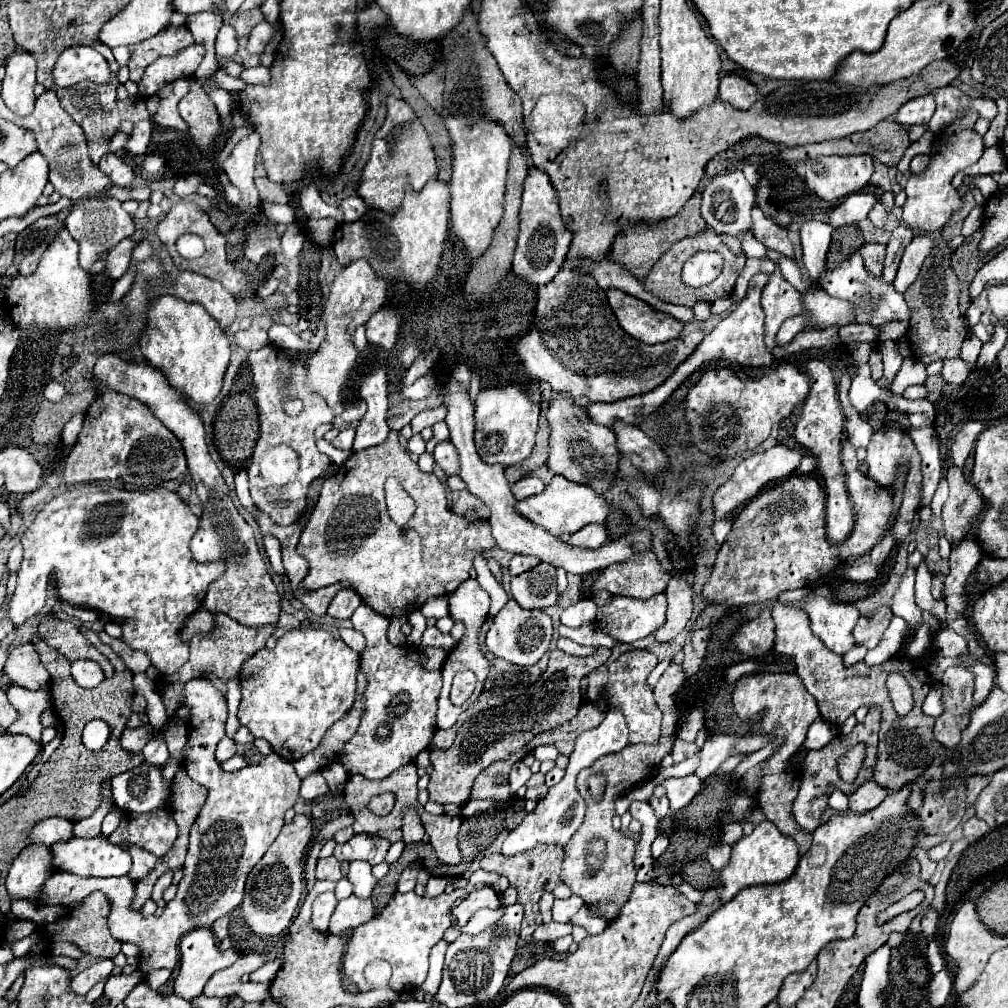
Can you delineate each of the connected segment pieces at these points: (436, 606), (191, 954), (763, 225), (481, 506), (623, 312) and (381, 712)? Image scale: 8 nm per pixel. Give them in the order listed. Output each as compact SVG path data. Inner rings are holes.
M446 596L428 598L426 604L420 608L420 612L422 612L426 618L442 618L442 616L448 614L448 598L446 598Z
M196 928L192 932L188 932L182 940L180 940L180 968L178 968L178 976L174 980L174 994L184 998L184 1000L194 1000L202 994L202 988L206 986L206 982L212 978L214 972L228 968L236 962L238 954L234 950L222 950L212 928Z
M758 206L752 210L752 222L754 222L756 240L766 244L770 250L780 252L786 258L794 258L794 248L786 234L786 228L778 226L772 218L766 218Z
M468 490L454 492L454 494L452 494L452 510L454 510L456 514L464 514L466 510L476 510L480 518L484 518L484 520L490 518L488 506L486 506L480 498L476 498L474 494L470 494Z
M610 288L606 290L606 296L620 326L640 342L668 342L672 338L678 338L684 328L682 320L676 320L674 316L664 314L646 304L644 300L638 300L622 290Z
M362 604L352 614L352 624L366 638L366 648L360 654L360 666L368 674L366 712L358 732L344 744L340 762L348 774L364 774L370 780L390 776L400 766L414 762L414 758L428 748L436 732L436 708L442 688L440 672L426 672L420 668L416 646L392 646L382 624L388 618Z

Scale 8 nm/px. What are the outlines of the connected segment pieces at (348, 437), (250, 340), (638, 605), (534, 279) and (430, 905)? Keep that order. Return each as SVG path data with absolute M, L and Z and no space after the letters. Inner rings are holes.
M348 428L348 430L342 430L332 444L340 450L352 450L352 440L354 440L354 428Z
M264 314L264 316L256 316L254 322L252 322L252 328L248 330L238 330L234 334L234 342L240 346L240 348L246 348L246 350L258 350L258 348L264 348L268 344L268 328L272 326L272 316L270 314Z
M656 594L648 600L614 596L604 608L598 608L598 628L616 640L630 644L654 634L666 622L666 596Z
M532 166L528 170L528 178L524 184L526 186L524 186L522 208L520 208L520 236L518 236L512 270L524 282L544 286L544 284L550 284L552 278L562 268L566 254L568 254L568 246L572 242L572 234L560 218L556 190L552 188L548 176Z
M414 890L412 892L394 892L384 906L384 910L376 916L372 916L368 922L360 924L348 944L346 944L346 954L344 954L344 978L352 980L360 990L366 990L366 978L364 978L364 968L372 960L386 960L392 966L392 976L388 986L396 992L414 992L420 988L420 984L428 976L428 954L436 942L442 940L446 928L452 926L450 920L450 910L452 904L464 894L466 890L454 890L450 894L440 894L434 898L428 896L418 896Z

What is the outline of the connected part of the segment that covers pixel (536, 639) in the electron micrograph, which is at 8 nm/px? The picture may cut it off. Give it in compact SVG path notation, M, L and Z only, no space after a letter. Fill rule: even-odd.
M508 600L506 606L496 614L494 626L486 636L486 646L498 658L504 658L518 666L536 664L550 646L552 640L552 620L542 610L524 610L516 600Z

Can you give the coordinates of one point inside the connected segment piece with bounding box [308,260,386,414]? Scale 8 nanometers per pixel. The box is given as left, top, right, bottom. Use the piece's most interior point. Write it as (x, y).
(357, 293)

